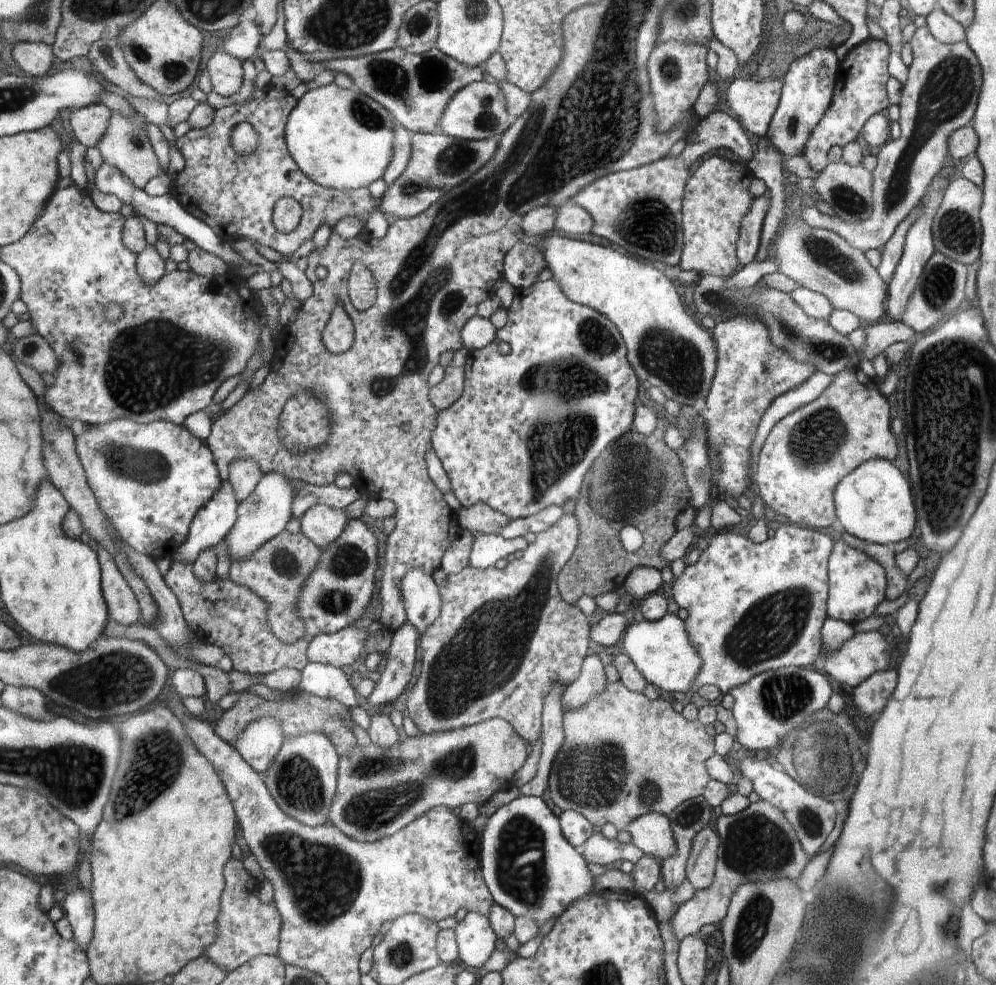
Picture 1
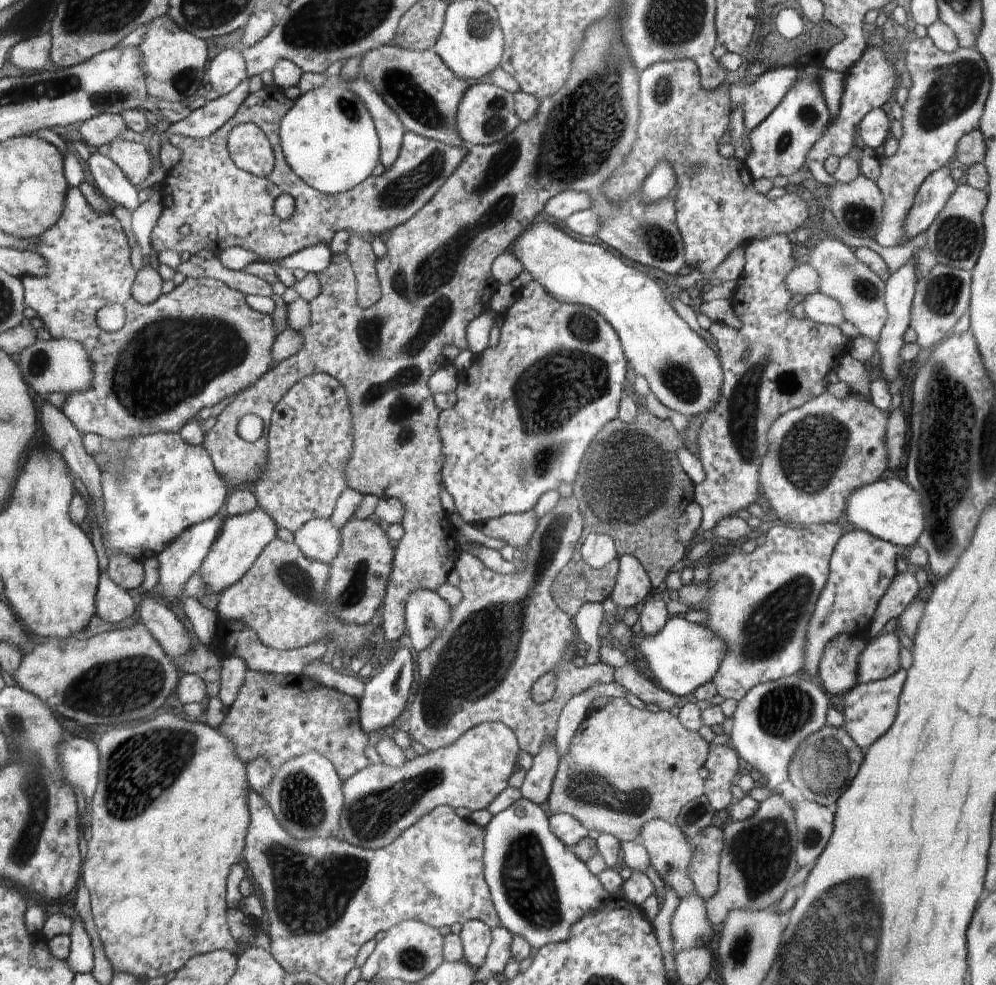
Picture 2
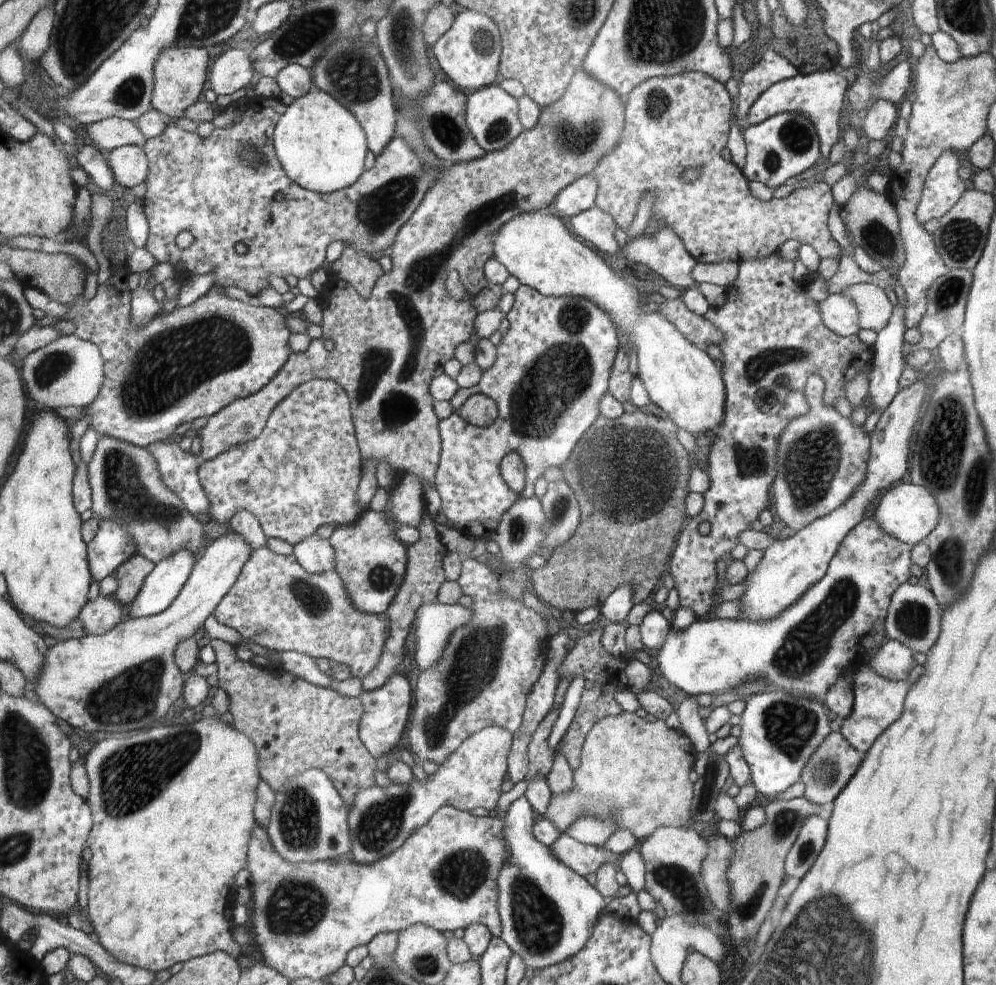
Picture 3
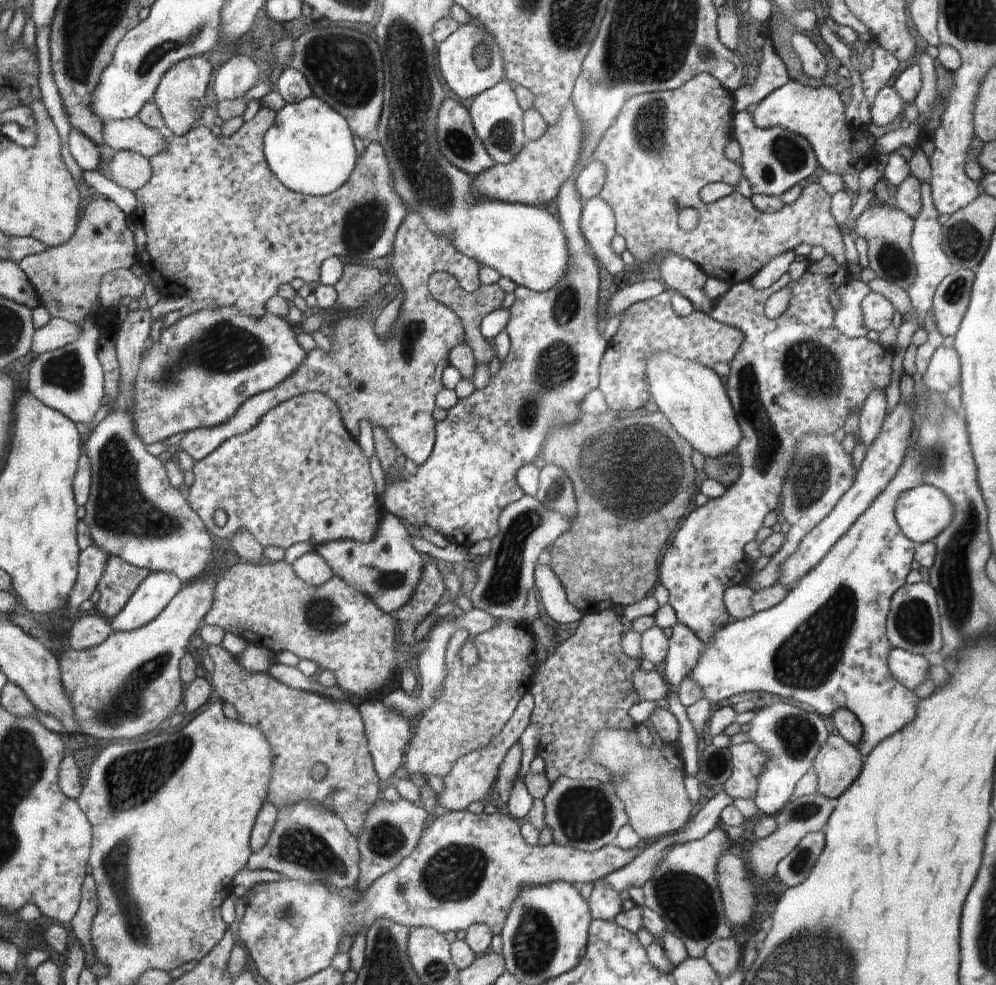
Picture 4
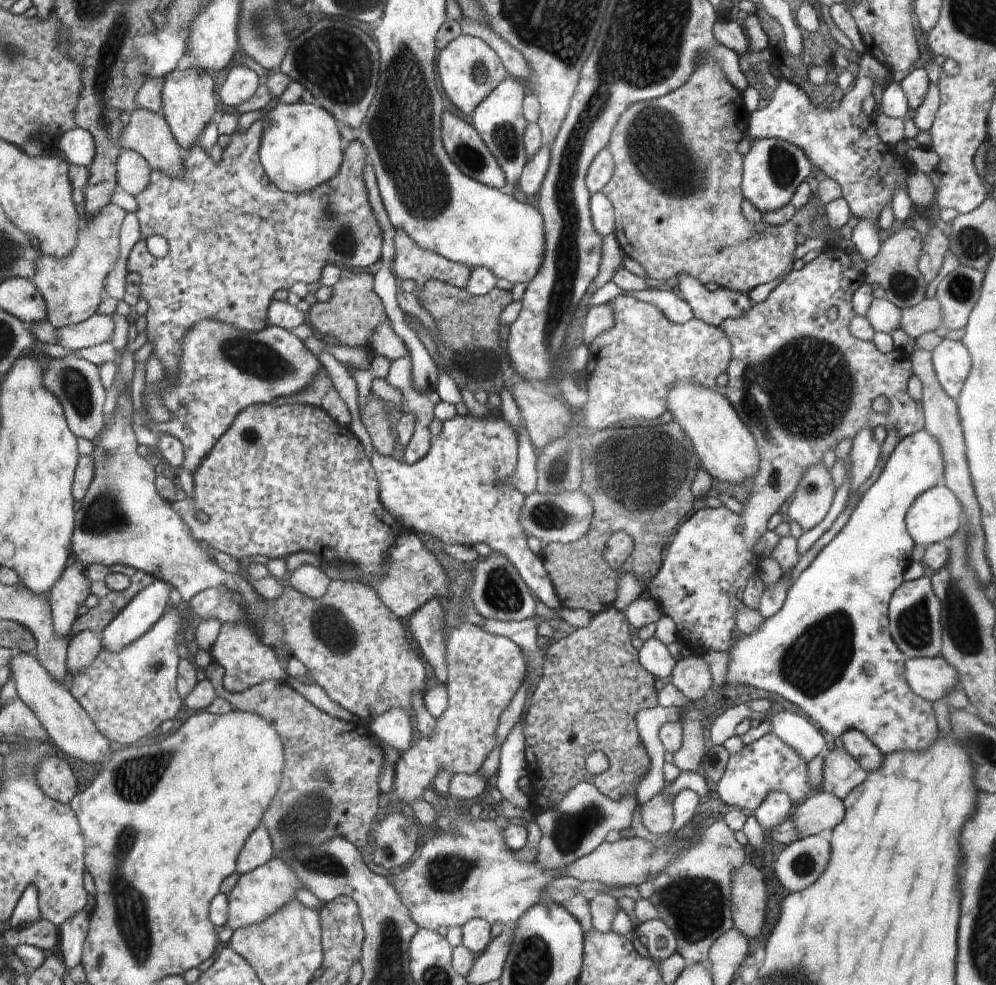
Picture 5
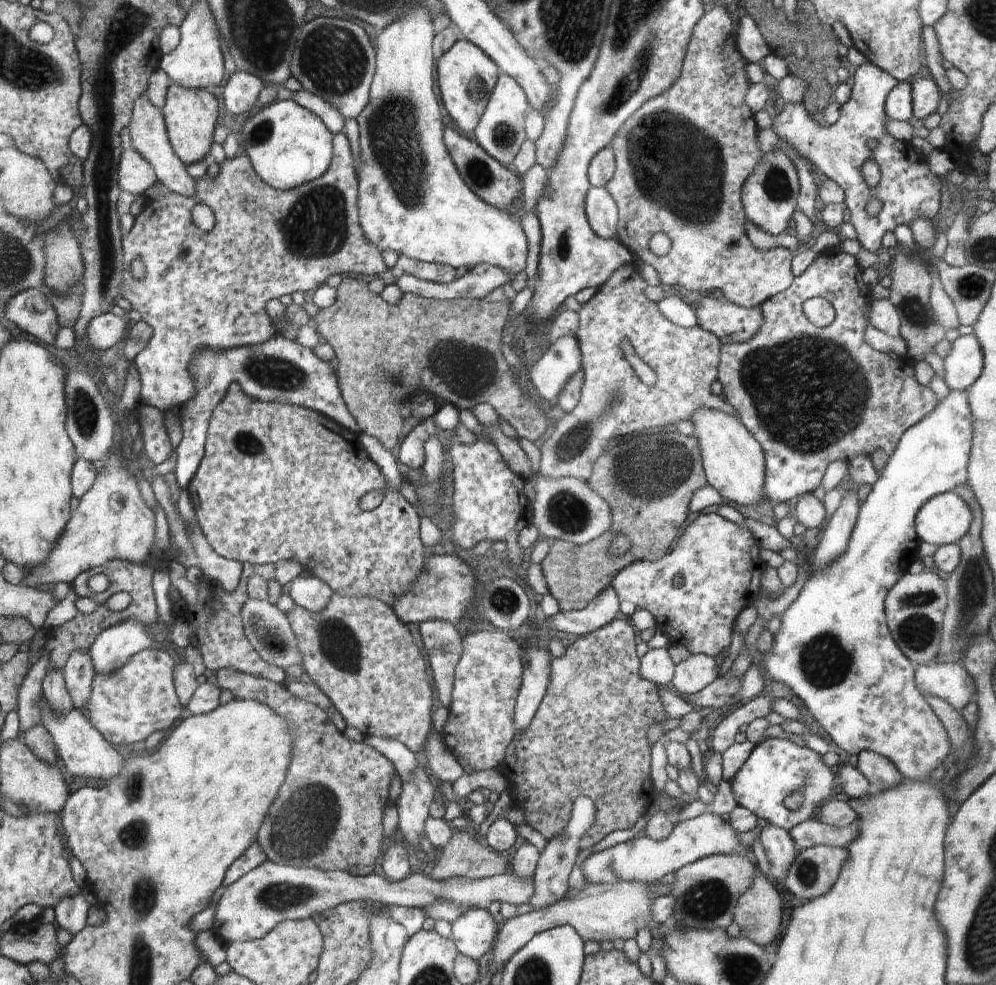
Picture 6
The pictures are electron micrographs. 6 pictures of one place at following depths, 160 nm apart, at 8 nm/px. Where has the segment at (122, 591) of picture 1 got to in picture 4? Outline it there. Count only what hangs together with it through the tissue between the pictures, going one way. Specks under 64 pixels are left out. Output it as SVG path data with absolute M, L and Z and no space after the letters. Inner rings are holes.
M88 614L76 619L75 625L71 630L72 648L85 651L104 644L113 633L110 626L111 621L103 614Z

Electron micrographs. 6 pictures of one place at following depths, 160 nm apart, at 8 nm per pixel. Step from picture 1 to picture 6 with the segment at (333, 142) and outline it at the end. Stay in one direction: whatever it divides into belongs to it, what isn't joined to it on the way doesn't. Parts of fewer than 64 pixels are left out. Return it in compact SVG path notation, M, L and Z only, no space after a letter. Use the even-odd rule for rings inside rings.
M292 99L276 100L271 105L261 108L257 114L246 121L239 135L241 151L248 155L254 170L264 182L278 190L296 189L297 186L314 181L324 176L332 164L334 135L328 131L318 115L313 114Z

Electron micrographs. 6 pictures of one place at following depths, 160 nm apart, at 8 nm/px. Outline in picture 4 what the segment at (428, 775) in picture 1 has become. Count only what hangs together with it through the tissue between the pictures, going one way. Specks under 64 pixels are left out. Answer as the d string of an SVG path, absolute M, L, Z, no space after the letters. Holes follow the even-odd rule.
M526 692L521 698L511 720L496 737L493 737L488 746L462 755L457 760L450 772L443 778L445 789L437 798L441 806L452 811L463 811L464 808L468 808L468 804L486 798L486 794L490 792L494 780L497 780L498 771L501 768L500 762L504 760L506 753L518 742L522 732L530 724L533 710L533 694ZM400 797L398 801L384 800L369 810L365 828L357 835L360 847L360 878L358 890L364 892L378 877L392 870L400 864L417 848L421 837L424 836L424 822L428 813L422 805L411 803L408 799Z

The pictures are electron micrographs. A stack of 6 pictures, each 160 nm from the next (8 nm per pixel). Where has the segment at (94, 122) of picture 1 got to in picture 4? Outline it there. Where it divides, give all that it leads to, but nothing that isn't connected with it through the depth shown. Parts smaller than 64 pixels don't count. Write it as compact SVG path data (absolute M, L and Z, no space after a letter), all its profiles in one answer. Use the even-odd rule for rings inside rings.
M140 118L109 119L105 126L105 137L114 150L134 151L152 158L167 146L167 132L153 129Z

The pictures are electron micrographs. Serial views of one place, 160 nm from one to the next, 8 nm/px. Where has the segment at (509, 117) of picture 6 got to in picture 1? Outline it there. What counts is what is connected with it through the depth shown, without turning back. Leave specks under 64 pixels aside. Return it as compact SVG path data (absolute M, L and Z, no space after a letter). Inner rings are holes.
M496 82L471 83L446 106L445 114L442 114L439 132L466 141L487 140L491 137L501 136L510 126L509 112L506 112L508 106L504 106L504 98L501 87Z

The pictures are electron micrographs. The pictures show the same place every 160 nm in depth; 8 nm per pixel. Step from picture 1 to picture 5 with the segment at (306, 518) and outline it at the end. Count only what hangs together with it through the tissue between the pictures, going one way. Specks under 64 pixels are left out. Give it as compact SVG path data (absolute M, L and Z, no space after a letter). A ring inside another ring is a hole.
M304 565L291 572L290 586L311 599L319 599L328 592L331 580L321 567Z

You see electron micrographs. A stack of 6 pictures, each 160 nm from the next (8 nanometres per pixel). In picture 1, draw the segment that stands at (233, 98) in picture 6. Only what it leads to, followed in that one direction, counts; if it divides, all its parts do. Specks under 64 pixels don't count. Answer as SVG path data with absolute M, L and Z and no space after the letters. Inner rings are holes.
M224 50L209 55L204 69L210 73L212 91L224 98L236 95L244 82L242 63Z

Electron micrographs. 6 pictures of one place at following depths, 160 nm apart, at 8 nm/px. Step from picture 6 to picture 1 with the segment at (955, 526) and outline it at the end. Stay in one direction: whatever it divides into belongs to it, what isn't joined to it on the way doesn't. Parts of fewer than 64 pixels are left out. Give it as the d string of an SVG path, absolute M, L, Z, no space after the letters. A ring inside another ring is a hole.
M884 458L862 462L853 473L846 474L833 498L841 530L864 542L892 546L900 540L910 540L914 532L916 500L912 498L908 480Z

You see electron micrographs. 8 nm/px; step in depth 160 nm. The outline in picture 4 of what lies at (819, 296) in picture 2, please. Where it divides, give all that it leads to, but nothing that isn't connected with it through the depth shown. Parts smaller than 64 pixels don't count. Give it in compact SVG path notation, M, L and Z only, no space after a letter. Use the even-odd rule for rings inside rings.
M849 279L836 292L842 298L842 308L835 311L834 322L837 329L848 338L865 337L869 331L863 321L861 305L870 291L871 288L861 280Z

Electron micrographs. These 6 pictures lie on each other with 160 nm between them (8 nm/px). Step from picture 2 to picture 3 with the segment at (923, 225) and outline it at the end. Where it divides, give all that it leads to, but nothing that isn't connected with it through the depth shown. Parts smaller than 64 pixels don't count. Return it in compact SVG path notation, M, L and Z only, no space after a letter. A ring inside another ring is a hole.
M956 152L942 153L934 170L930 169L930 178L926 177L926 194L921 194L922 206L918 207L917 218L925 224L929 220L939 219L948 213L964 196L966 185L958 178L960 160Z

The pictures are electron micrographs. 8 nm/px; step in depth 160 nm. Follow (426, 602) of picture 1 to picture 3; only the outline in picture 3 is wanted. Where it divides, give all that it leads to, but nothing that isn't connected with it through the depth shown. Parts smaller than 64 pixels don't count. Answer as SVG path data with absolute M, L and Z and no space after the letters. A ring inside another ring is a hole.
M439 602L424 605L418 613L415 660L421 673L433 667L444 654L449 638L455 630L468 624L473 610L463 605Z

